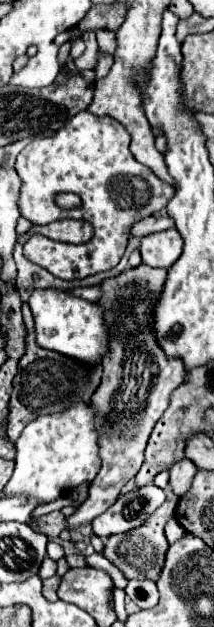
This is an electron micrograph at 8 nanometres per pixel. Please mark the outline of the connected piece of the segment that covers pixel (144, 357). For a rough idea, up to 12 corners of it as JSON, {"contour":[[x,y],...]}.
{"contour":[[167,270],[99,284],[109,354],[93,394],[103,466],[69,528],[137,474],[185,368],[151,332]]}

